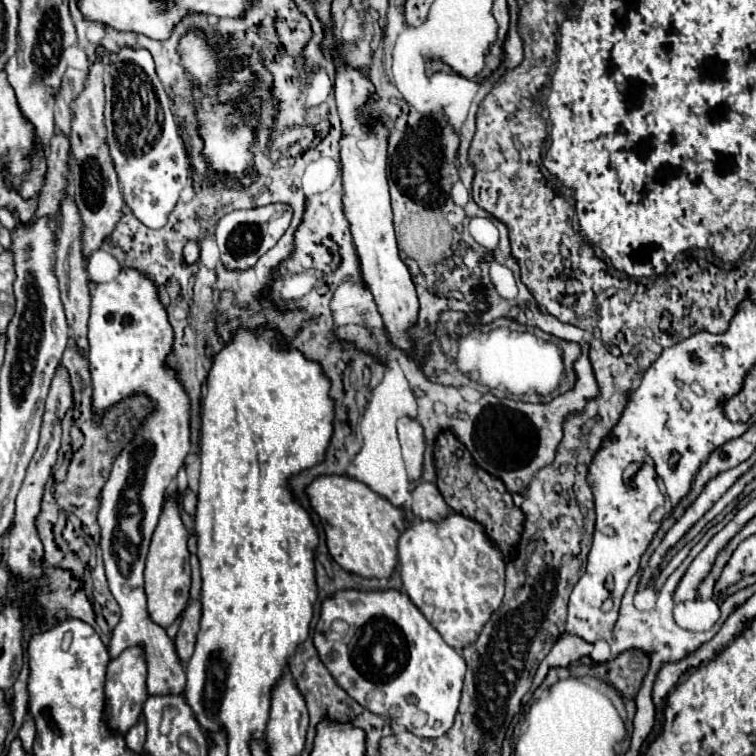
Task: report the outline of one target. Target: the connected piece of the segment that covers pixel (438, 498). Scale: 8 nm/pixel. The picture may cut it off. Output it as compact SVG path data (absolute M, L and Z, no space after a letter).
M418 482L412 490L412 512L416 518L440 520L448 514L448 504L434 482Z

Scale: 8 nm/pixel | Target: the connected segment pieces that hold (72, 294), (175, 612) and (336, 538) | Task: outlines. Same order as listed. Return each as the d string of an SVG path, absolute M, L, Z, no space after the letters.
M66 190L64 200L60 204L60 238L58 238L58 250L56 250L56 276L60 282L66 320L72 330L70 336L78 342L80 352L86 354L88 352L88 338L86 338L88 316L90 316L90 274L88 274L88 260L82 252L82 232L84 232L84 224L82 224L78 206Z
M168 498L160 522L154 530L152 542L150 542L150 552L146 558L146 570L144 570L144 590L148 598L148 616L152 622L156 622L162 628L168 628L174 624L174 620L184 612L188 606L190 598L190 552L186 548L188 532L180 520L180 510L176 506L176 498Z
M338 474L316 476L306 488L312 510L320 516L330 556L348 572L366 578L388 578L396 568L396 542L404 530L404 512L366 484Z

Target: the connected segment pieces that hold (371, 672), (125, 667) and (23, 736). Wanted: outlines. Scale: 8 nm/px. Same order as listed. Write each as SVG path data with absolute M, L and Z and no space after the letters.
M338 590L334 592L332 596L328 596L324 602L322 602L322 610L320 610L320 620L318 620L318 626L316 626L316 632L314 632L314 646L318 650L318 656L322 660L322 664L328 668L328 672L332 674L332 678L336 680L336 684L348 692L348 696L352 696L360 706L364 708L370 708L370 696L378 696L378 704L380 704L380 716L388 716L392 722L404 726L408 732L416 734L416 736L422 736L422 738L438 738L442 736L444 732L448 732L454 724L454 716L456 716L456 710L458 710L458 702L460 702L460 692L462 692L462 682L464 682L464 674L466 674L466 662L462 658L462 654L458 650L454 650L452 646L448 646L442 636L438 634L438 630L426 620L426 616L412 604L412 600L408 598L406 592L402 590L370 590L370 592L364 592L364 590Z
M130 646L128 650L124 650L118 658L114 658L108 664L108 682L106 682L106 720L112 726L112 730L126 734L138 720L142 706L148 698L148 692L144 690L144 682L146 682L146 654L142 646Z
M29 712L25 717L25 721L19 731L18 736L22 741L24 750L28 753L32 753L32 748L36 736L36 729L34 720Z

